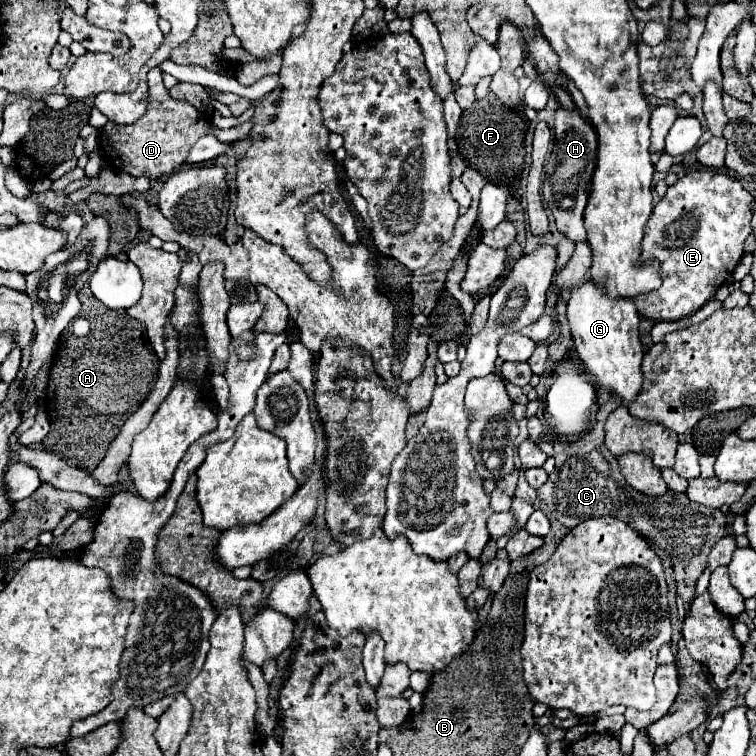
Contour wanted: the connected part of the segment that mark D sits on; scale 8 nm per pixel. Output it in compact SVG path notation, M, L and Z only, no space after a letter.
M150 69L148 93L150 93L150 105L142 119L138 119L132 125L118 125L108 121L100 129L100 151L112 169L130 173L134 177L146 175L150 179L160 179L164 175L174 173L174 169L178 169L184 163L188 149L202 135L214 135L224 143L232 143L244 138L252 128L252 121L246 121L236 128L220 129L212 123L212 119L206 113L198 111L192 103L186 103L182 99L172 99L162 83L160 69Z

